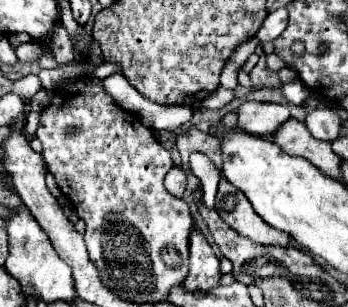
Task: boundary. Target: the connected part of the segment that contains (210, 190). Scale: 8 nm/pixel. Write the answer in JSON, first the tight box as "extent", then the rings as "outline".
{"extent":[189,152,221,210],"outline":[[[193,152],[189,158],[190,169],[193,174],[201,180],[203,184],[203,204],[205,208],[213,210],[215,208],[215,194],[217,194],[217,184],[221,174],[215,170],[215,166],[211,164],[211,160],[205,154]]]}

